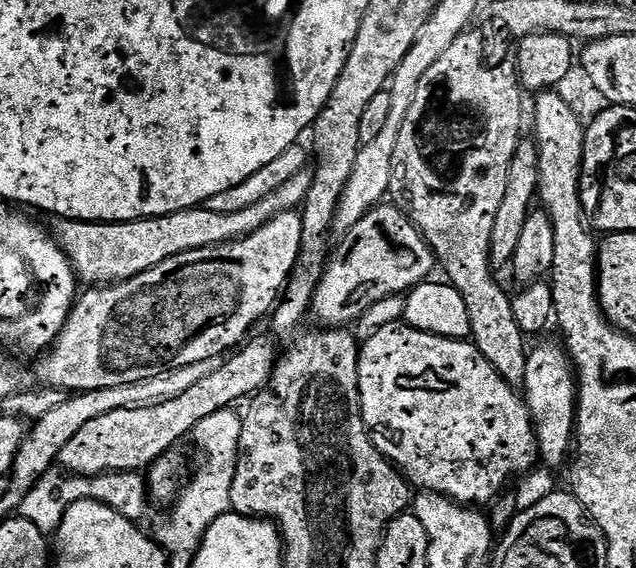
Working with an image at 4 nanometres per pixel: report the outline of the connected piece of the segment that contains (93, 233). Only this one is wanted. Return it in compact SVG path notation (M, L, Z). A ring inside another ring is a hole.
M310 169L297 172L297 176L289 176L281 188L269 192L262 200L257 200L249 208L241 208L241 212L213 212L206 208L182 210L167 214L163 218L142 218L136 222L73 222L63 220L58 223L57 241L75 268L75 273L87 284L114 284L124 282L141 272L149 272L149 268L157 268L165 260L177 256L181 252L189 252L206 246L216 246L232 242L238 238L257 232L273 216L281 216L281 212L299 210L309 196L314 176Z

